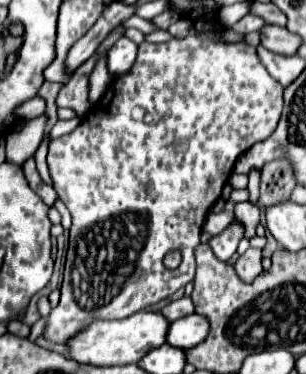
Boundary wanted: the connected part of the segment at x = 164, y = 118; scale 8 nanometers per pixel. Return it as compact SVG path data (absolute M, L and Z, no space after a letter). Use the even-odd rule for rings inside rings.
M189 34L185 38L171 38L169 42L163 42L163 44L149 44L149 42L139 44L139 52L137 52L137 58L135 58L135 64L131 66L131 70L111 80L105 94L101 96L101 100L95 106L91 106L91 110L83 116L81 124L71 134L65 134L65 136L49 142L47 166L49 166L49 172L51 172L53 188L57 190L61 202L71 212L73 226L71 226L71 236L69 236L65 278L63 278L63 284L61 284L61 302L59 302L57 308L51 310L51 314L47 318L49 324L47 324L47 330L45 330L43 336L49 338L51 342L65 344L75 332L79 332L81 328L85 328L93 320L99 320L99 318L101 320L127 318L127 316L131 316L131 314L135 314L135 312L139 312L139 310L143 310L151 304L157 304L163 298L169 298L179 288L185 288L195 276L195 254L193 254L193 250L199 244L199 236L203 232L207 212L211 210L211 206L221 196L221 188L229 180L237 158L243 152L247 152L255 142L263 142L275 130L275 126L279 122L279 116L281 116L281 108L283 108L283 86L277 84L277 80L273 80L269 76L269 72L265 70L265 66L261 64L261 60L257 56L255 46L249 46L249 44L219 44L219 42L201 40L193 34ZM173 248L179 248L183 252L183 262L177 270L167 270L163 266L163 256Z

